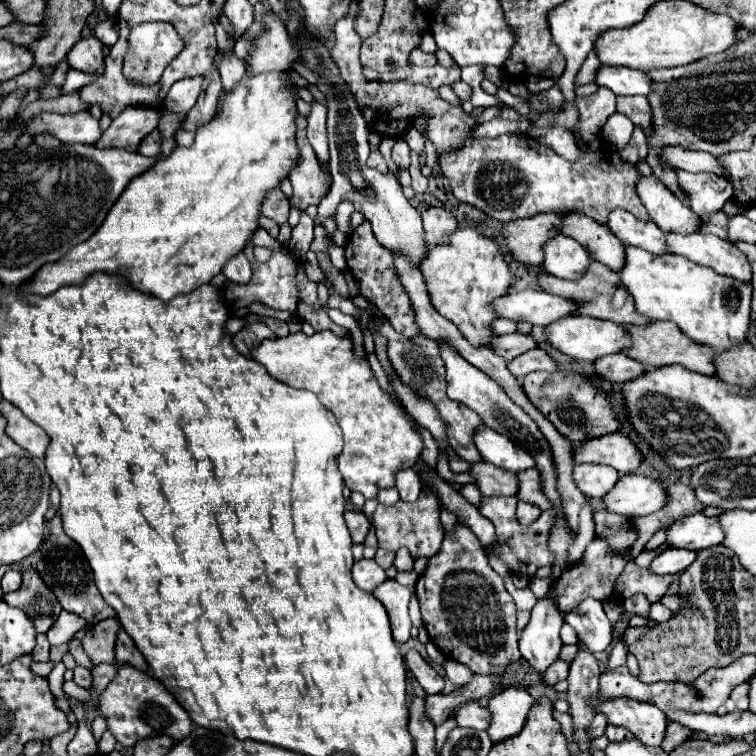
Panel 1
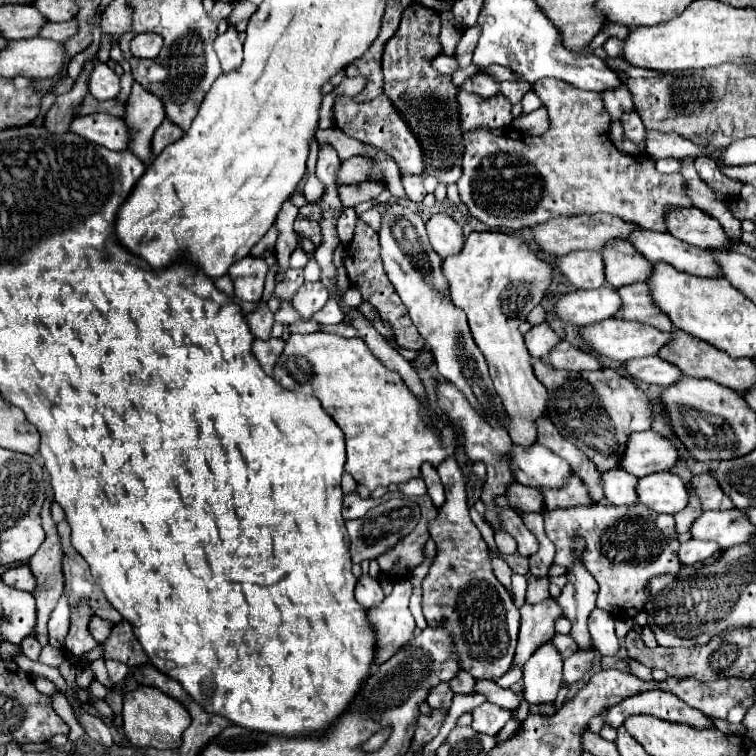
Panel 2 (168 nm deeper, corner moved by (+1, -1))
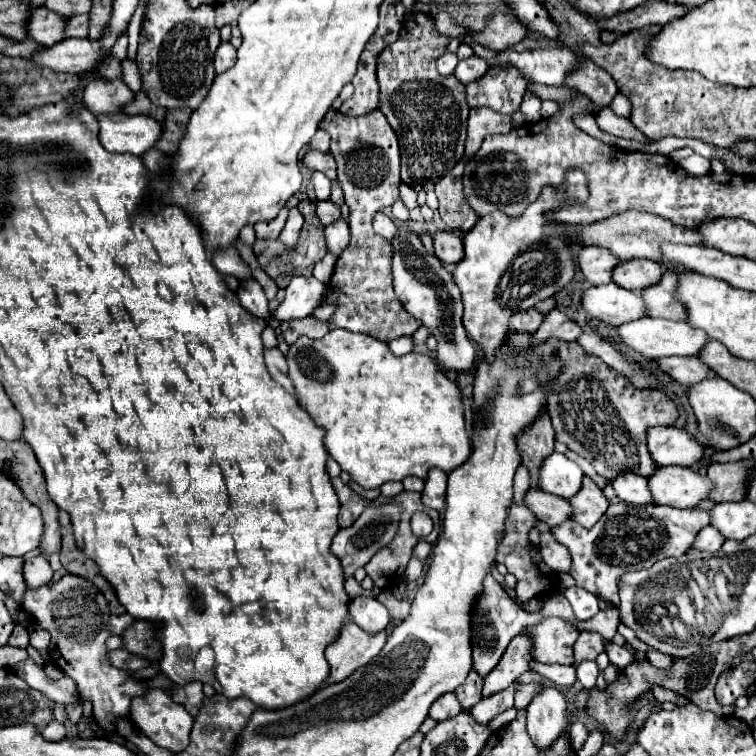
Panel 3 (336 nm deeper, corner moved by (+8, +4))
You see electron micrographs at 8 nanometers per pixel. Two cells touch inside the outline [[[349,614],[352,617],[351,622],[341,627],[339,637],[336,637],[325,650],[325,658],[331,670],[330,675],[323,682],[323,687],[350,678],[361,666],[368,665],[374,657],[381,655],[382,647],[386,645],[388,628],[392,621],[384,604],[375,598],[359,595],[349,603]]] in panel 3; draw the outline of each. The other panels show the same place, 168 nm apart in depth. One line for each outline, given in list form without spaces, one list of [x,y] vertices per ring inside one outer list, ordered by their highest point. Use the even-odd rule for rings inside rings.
[[[357,596],[349,603],[351,622],[364,630],[364,633],[376,635],[390,628],[390,614],[384,604],[375,598]]]
[[[349,622],[343,625],[339,630],[339,637],[336,637],[325,650],[325,658],[331,670],[323,682],[323,687],[343,682],[361,666],[368,665],[374,657],[381,655],[388,636],[388,630],[373,636],[364,633],[356,623]]]

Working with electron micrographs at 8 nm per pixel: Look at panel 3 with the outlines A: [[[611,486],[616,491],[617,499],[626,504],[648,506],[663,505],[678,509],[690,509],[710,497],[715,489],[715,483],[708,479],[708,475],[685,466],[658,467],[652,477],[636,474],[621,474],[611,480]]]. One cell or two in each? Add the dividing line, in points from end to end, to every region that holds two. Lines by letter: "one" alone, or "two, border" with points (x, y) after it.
A: two, border (648, 477), (649, 490), (655, 504)

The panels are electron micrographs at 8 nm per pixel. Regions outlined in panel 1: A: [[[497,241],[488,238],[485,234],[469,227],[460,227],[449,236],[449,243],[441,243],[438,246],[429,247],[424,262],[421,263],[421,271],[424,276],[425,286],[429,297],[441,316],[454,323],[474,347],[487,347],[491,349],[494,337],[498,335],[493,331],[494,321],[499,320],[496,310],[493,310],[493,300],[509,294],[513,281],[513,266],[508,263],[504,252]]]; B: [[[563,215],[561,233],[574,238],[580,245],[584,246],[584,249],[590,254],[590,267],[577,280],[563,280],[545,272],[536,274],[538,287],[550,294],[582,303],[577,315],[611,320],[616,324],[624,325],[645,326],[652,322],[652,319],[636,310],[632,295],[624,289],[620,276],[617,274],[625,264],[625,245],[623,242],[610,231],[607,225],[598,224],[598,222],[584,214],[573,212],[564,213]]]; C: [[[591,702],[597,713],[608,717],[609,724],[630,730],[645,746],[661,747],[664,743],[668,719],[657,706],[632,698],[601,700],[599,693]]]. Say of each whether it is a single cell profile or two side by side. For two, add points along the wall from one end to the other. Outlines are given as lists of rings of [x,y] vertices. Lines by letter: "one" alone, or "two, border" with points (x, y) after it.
A: one
B: two, border (591, 261), (599, 261), (616, 272)
C: one

